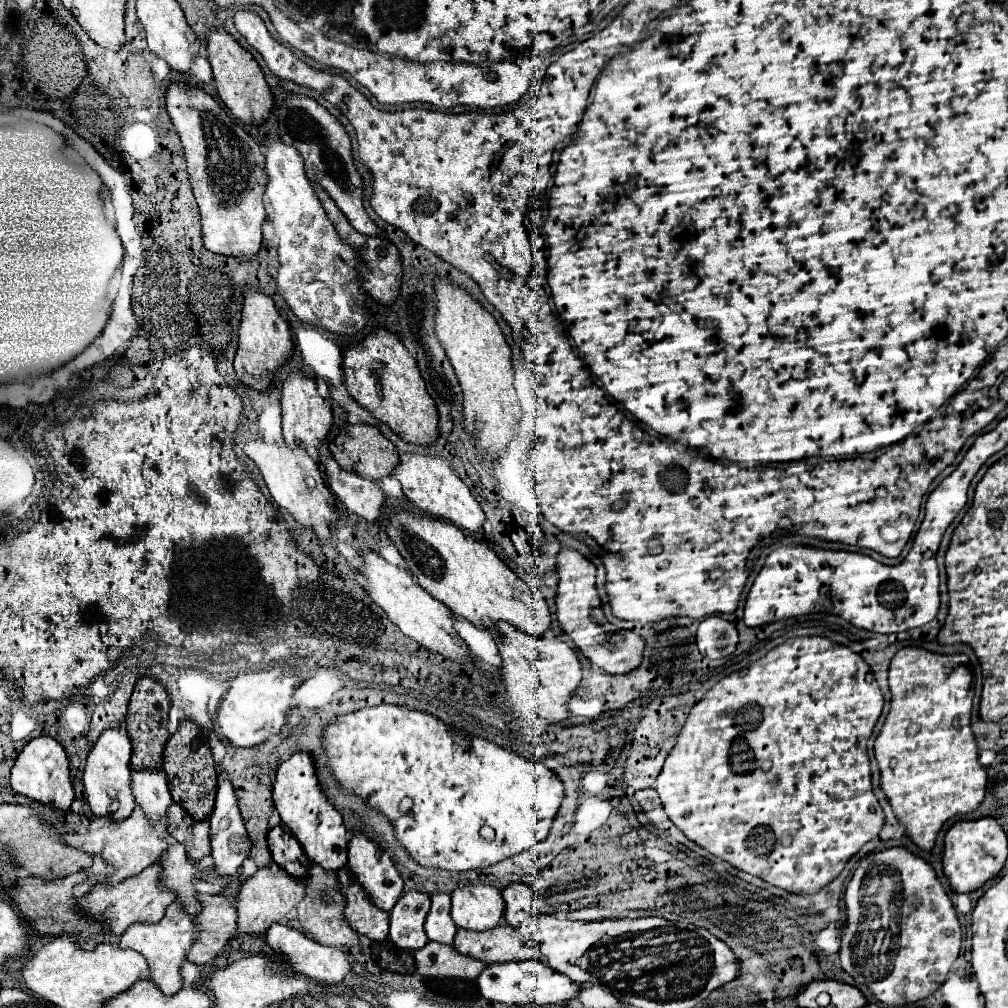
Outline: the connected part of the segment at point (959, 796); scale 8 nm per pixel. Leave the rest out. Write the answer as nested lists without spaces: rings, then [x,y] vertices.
[[[901,648],[889,666],[889,688],[891,688],[891,710],[875,740],[875,758],[881,770],[881,788],[905,826],[907,836],[921,848],[931,850],[935,836],[947,818],[955,814],[973,812],[987,788],[987,772],[979,764],[977,740],[971,732],[971,700],[973,700],[973,676],[967,666],[955,666],[949,674],[939,670],[923,670],[925,650],[923,648]]]

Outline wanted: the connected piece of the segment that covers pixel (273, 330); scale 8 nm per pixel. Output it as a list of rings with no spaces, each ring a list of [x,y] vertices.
[[[247,290],[243,298],[239,348],[235,356],[237,378],[243,384],[251,386],[253,390],[267,390],[271,374],[291,356],[291,352],[293,352],[293,338],[287,322],[283,322],[283,316],[275,308],[275,302],[261,290]]]

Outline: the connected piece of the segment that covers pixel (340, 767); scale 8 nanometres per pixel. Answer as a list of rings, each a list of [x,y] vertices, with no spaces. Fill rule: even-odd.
[[[381,704],[339,716],[325,728],[323,744],[329,756],[329,768],[339,784],[357,796],[369,798],[371,806],[393,822],[397,838],[411,858],[431,868],[457,872],[487,868],[535,846],[547,838],[565,796],[561,778],[543,764],[527,764],[527,758],[513,750],[485,738],[465,736],[437,716],[415,708]],[[407,798],[413,804],[403,810],[401,802]],[[483,824],[495,830],[495,840],[481,838],[479,828]]]

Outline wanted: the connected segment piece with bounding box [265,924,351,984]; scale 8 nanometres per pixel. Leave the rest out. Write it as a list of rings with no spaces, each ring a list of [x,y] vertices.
[[[273,924],[269,930],[267,930],[267,944],[279,952],[279,954],[285,954],[289,956],[289,964],[305,974],[307,978],[311,980],[317,980],[317,982],[325,982],[325,984],[339,984],[345,974],[351,970],[351,962],[349,962],[349,954],[343,952],[341,948],[335,948],[335,946],[323,946],[311,938],[307,938],[303,932],[291,928],[291,926],[283,926],[283,924]]]

